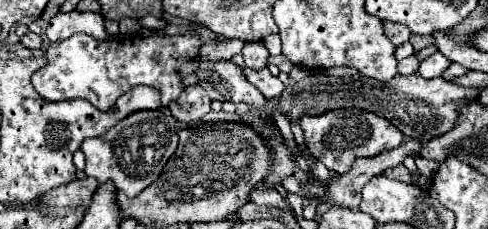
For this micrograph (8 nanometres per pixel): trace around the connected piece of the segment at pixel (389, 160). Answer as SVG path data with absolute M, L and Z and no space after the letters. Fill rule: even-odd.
M409 140L409 142L403 142L399 148L389 150L389 152L383 152L383 154L379 154L379 156L373 156L373 158L359 158L359 160L355 160L355 164L351 166L349 172L345 172L343 176L335 176L335 178L327 180L327 182L321 182L321 180L317 180L317 178L311 174L311 176L301 184L301 188L303 188L303 196L301 196L303 206L307 206L309 202L315 202L317 206L321 206L321 204L333 204L333 206L337 206L337 208L355 210L355 208L359 206L359 202L361 202L361 188L363 188L373 176L383 174L383 170L393 168L395 164L401 164L407 154L417 156L419 148L421 148L421 146L419 146L417 142ZM319 188L321 188L321 192L319 192Z

